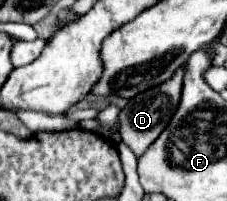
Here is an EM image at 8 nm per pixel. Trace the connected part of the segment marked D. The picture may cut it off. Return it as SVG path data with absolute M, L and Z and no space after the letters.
M185 64L179 66L169 80L161 82L155 88L149 88L145 92L141 92L139 96L131 98L127 102L127 106L121 108L121 112L119 112L119 134L121 134L121 142L127 144L135 152L135 156L141 156L155 142L155 138L167 128L167 124L171 122L171 116L175 114L175 110L177 110L177 106L181 102L183 76L185 76Z

